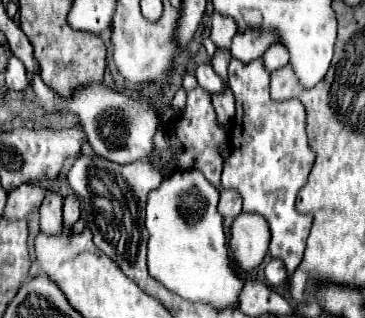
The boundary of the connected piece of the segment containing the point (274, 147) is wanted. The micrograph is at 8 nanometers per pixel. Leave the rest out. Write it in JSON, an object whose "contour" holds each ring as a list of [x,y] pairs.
{"contour":[[[232,58],[228,66],[228,86],[236,100],[236,118],[230,130],[232,148],[230,148],[230,158],[224,162],[224,170],[222,170],[222,188],[240,190],[244,198],[244,212],[254,212],[268,220],[270,232],[272,232],[270,254],[284,262],[288,270],[288,282],[290,282],[292,272],[302,260],[304,244],[308,238],[308,228],[312,226],[312,216],[300,214],[296,210],[296,194],[306,184],[312,164],[316,160],[316,154],[306,136],[304,106],[300,102],[272,102],[270,100],[270,72],[266,70],[262,58],[256,58],[248,64]]]}

